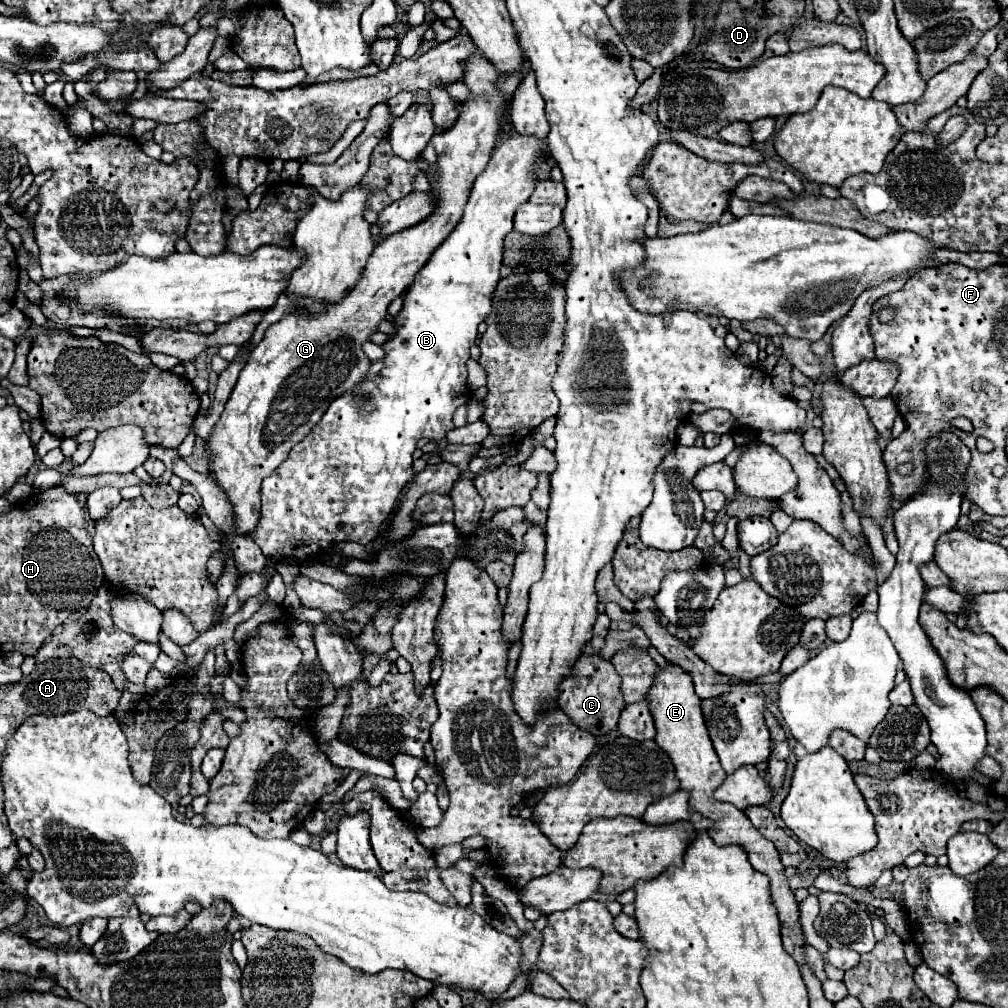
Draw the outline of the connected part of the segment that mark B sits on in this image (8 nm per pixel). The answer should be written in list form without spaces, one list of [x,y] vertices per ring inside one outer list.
[[[509,132],[495,148],[485,172],[479,174],[479,178],[475,180],[473,184],[473,190],[471,190],[471,196],[469,196],[469,202],[465,206],[465,212],[463,212],[463,218],[461,222],[455,226],[455,230],[447,236],[447,240],[433,252],[433,256],[429,258],[429,262],[423,266],[423,270],[415,276],[415,282],[411,284],[411,288],[407,290],[405,298],[403,298],[403,310],[395,316],[395,326],[397,326],[397,332],[391,336],[391,340],[387,344],[383,344],[385,348],[385,360],[379,360],[379,362],[373,362],[371,364],[371,370],[369,370],[369,378],[363,380],[363,384],[357,384],[351,392],[339,396],[337,400],[333,400],[333,404],[327,408],[327,412],[323,414],[323,418],[319,420],[319,424],[309,432],[307,438],[303,438],[287,456],[287,460],[275,468],[275,472],[271,476],[267,476],[263,480],[263,486],[261,486],[261,518],[259,518],[259,524],[255,526],[255,530],[249,534],[257,546],[261,548],[261,552],[265,554],[265,558],[271,558],[271,560],[285,560],[285,558],[299,558],[299,560],[307,560],[311,556],[317,556],[321,550],[303,550],[303,548],[321,548],[321,546],[327,546],[327,544],[333,544],[333,542],[343,542],[343,540],[353,540],[353,542],[359,542],[359,544],[369,544],[371,540],[375,540],[375,536],[379,534],[379,528],[383,524],[383,520],[389,516],[389,512],[393,510],[403,486],[413,478],[413,450],[417,448],[417,442],[421,438],[425,440],[443,440],[445,434],[455,428],[451,418],[453,418],[453,412],[459,404],[465,404],[469,398],[471,398],[471,392],[467,388],[467,368],[465,368],[465,362],[469,360],[469,348],[475,344],[475,338],[477,338],[477,326],[485,320],[485,316],[491,312],[491,294],[501,278],[499,270],[501,270],[501,254],[503,254],[503,238],[513,230],[513,216],[515,216],[515,210],[519,204],[527,202],[527,198],[531,196],[535,184],[537,184],[537,178],[535,178],[535,168],[539,168],[539,160],[543,158],[543,146],[545,142],[539,140],[537,136],[523,136],[519,132]]]

